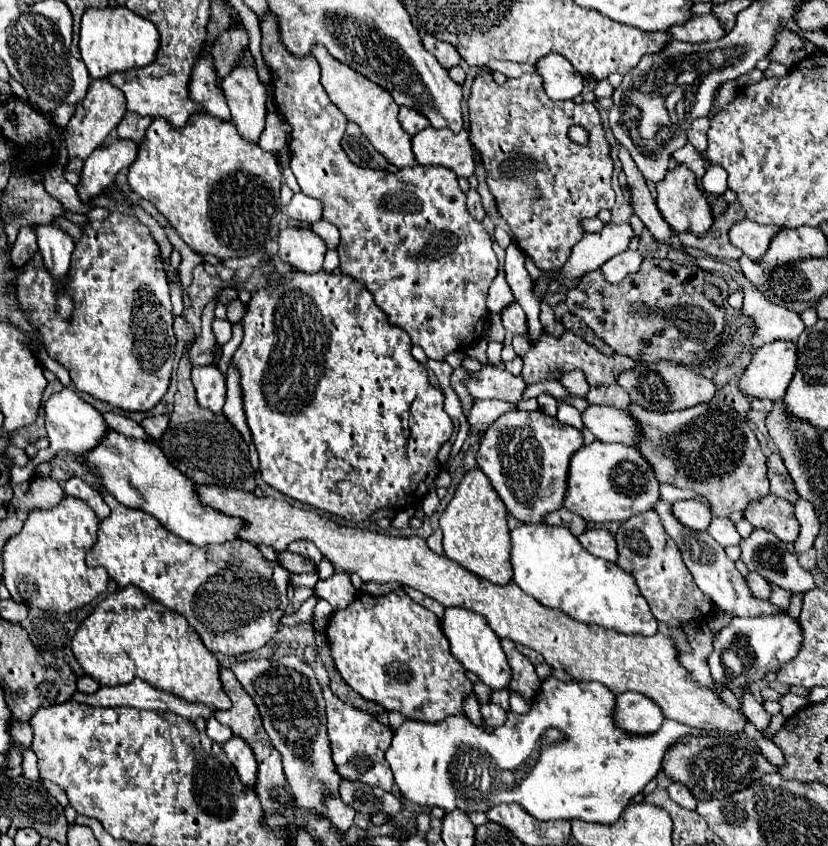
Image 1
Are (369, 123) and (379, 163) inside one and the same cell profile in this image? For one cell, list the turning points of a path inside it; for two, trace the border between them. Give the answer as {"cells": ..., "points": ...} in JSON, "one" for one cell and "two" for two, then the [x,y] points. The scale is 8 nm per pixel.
{"cells":"two","points":[[349,122],[356,123],[366,136],[366,139],[374,146],[374,149],[379,151],[391,164]]}

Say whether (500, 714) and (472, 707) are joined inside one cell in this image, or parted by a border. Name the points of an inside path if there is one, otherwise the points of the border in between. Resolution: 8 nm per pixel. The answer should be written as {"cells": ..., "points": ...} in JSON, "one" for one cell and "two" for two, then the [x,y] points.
{"cells":"two","points":[[481,706],[480,711],[482,712],[484,726]]}

